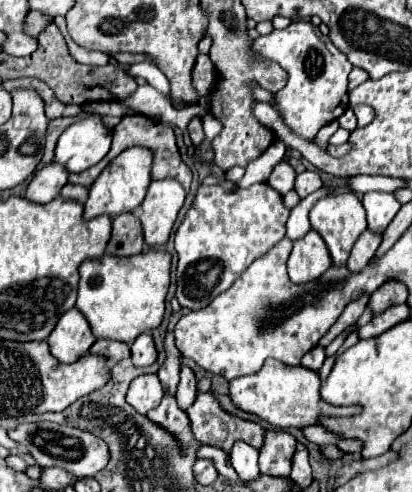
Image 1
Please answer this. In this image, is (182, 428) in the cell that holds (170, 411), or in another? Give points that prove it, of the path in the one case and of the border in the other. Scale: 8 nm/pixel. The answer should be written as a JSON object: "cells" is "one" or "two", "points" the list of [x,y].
{"cells":"one","points":[[182,418]]}

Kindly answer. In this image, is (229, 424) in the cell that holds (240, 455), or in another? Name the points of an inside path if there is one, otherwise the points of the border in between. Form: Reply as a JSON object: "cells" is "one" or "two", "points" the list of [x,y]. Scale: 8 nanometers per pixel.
{"cells":"two","points":[[230,453],[236,440],[248,441],[248,444],[259,449]]}

